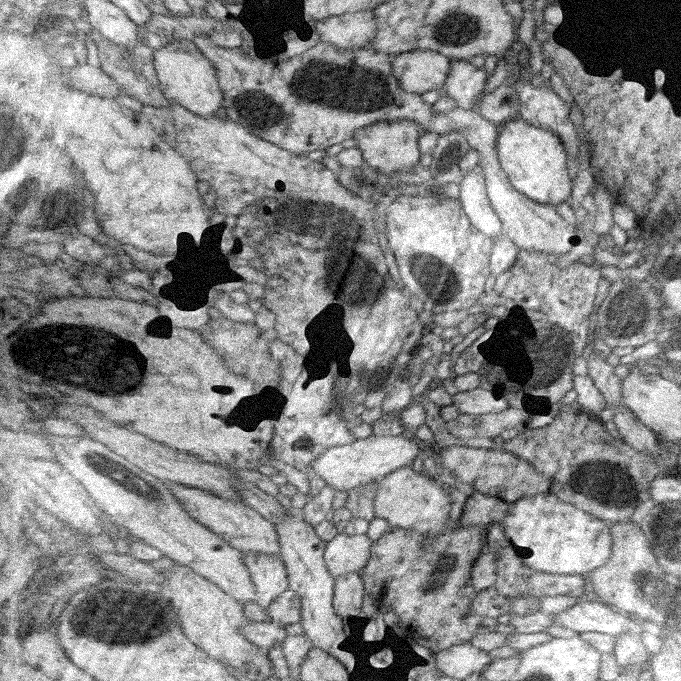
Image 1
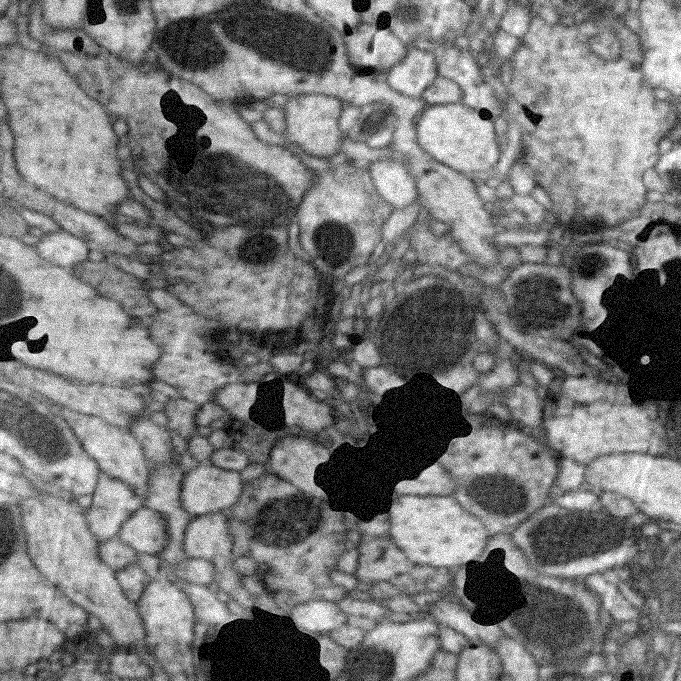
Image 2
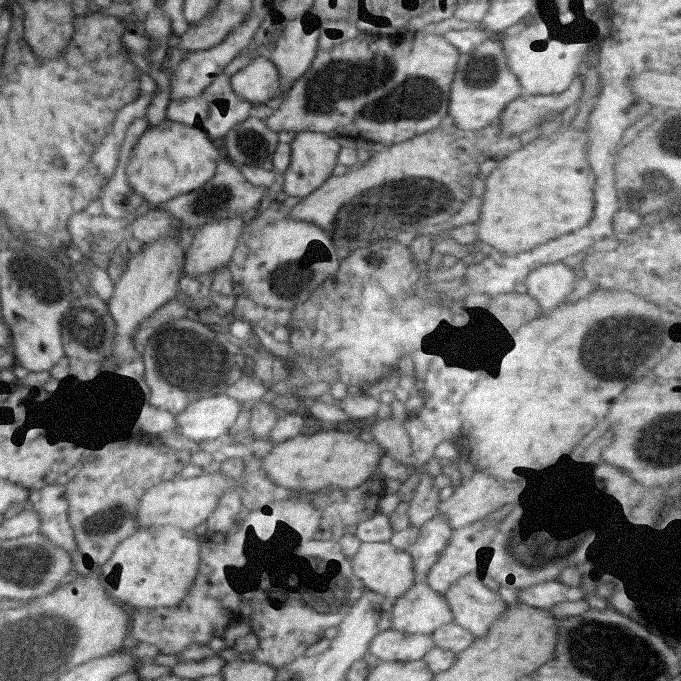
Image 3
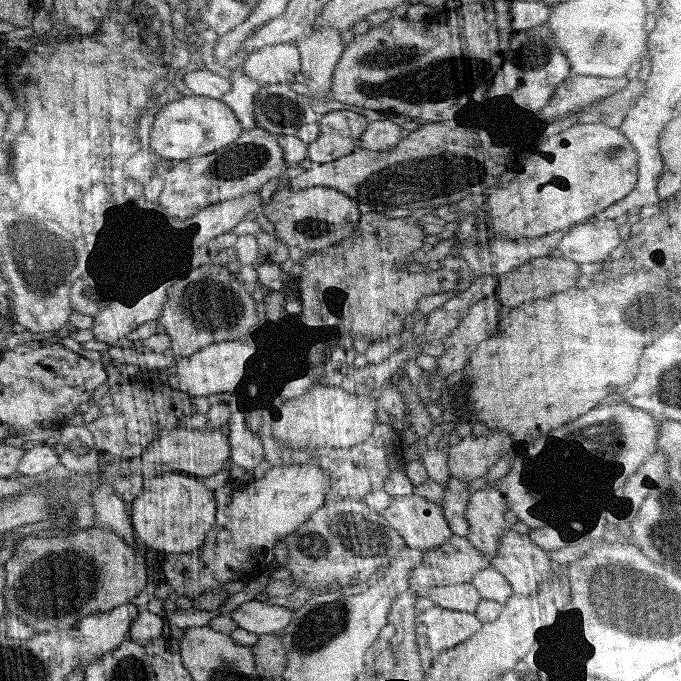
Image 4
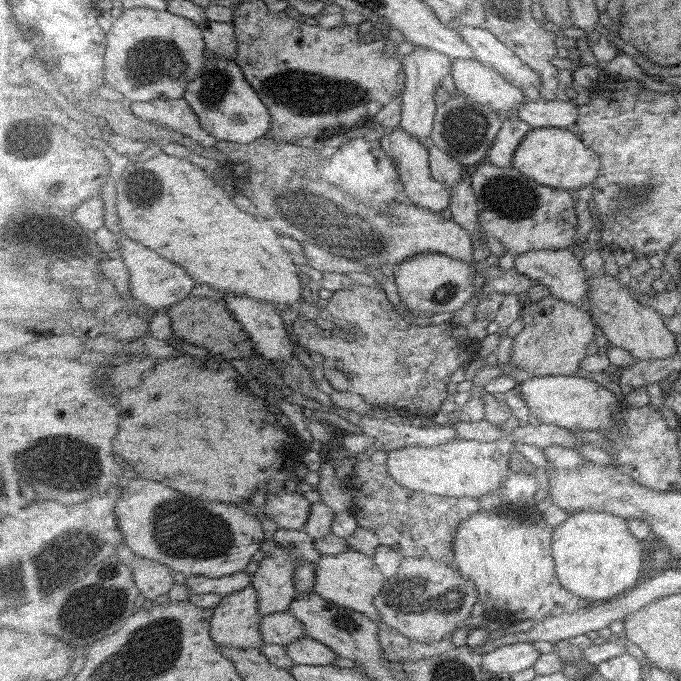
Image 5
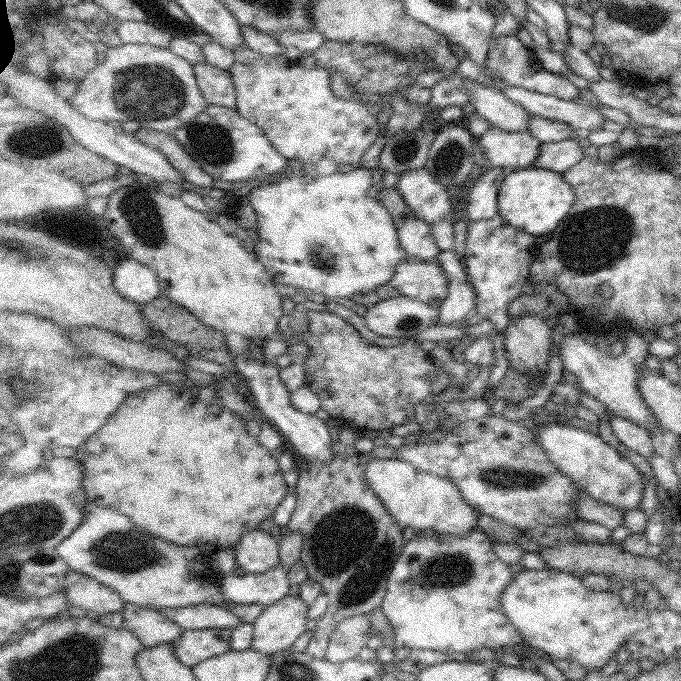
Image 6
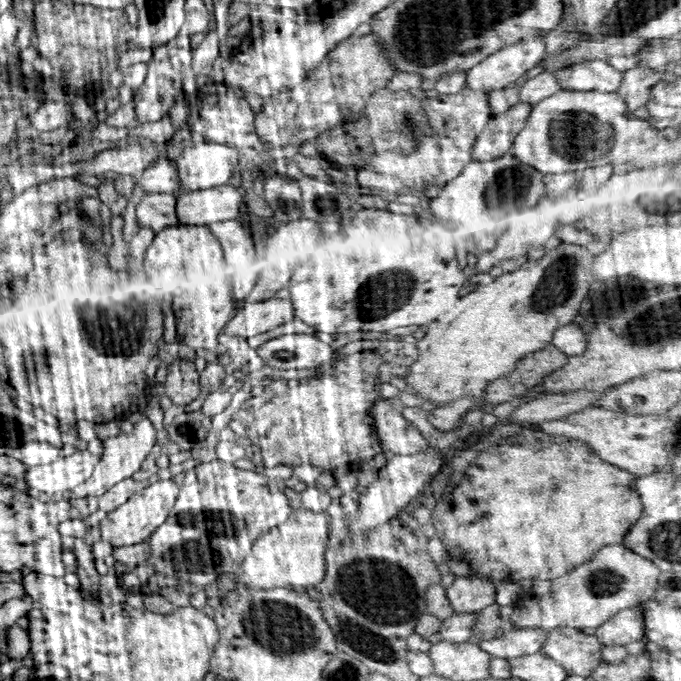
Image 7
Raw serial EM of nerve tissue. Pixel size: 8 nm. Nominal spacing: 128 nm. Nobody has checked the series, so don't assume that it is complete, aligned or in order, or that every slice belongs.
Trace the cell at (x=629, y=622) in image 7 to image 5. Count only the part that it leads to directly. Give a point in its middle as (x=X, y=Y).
(x=154, y=579)

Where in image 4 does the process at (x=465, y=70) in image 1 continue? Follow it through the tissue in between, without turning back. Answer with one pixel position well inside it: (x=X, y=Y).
(x=239, y=99)

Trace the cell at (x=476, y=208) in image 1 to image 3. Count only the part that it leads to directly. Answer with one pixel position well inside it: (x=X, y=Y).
(x=211, y=247)

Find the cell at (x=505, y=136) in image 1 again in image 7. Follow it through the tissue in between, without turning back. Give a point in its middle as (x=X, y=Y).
(x=180, y=261)

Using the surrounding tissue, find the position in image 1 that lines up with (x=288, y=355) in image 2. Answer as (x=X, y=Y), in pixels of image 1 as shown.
(x=390, y=399)

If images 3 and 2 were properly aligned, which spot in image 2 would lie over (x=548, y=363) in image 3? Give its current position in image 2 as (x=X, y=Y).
(x=57, y=315)

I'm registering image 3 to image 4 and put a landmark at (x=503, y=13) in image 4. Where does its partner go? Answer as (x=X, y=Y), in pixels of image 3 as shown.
(x=447, y=43)

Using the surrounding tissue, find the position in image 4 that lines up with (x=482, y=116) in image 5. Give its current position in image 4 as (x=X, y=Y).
(x=265, y=97)

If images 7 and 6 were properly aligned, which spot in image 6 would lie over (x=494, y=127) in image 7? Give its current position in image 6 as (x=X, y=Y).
(x=231, y=96)

